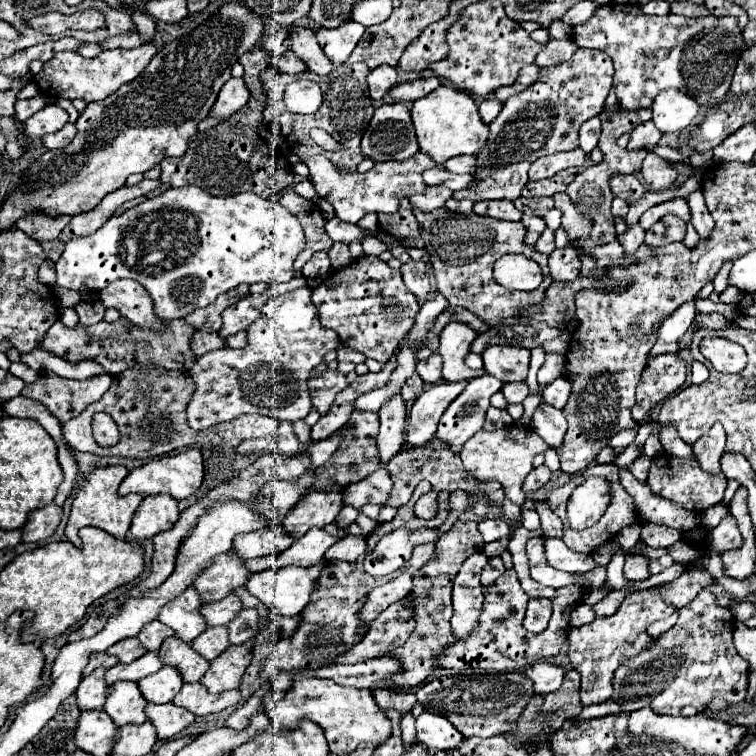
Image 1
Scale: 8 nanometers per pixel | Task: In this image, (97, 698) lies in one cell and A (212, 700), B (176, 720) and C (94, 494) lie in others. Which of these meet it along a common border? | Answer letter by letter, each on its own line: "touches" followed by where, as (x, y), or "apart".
A: apart
B: apart
C: apart

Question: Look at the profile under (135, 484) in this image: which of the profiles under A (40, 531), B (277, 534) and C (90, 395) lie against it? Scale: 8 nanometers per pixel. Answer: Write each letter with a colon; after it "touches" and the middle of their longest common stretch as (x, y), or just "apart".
A: apart
B: apart
C: apart

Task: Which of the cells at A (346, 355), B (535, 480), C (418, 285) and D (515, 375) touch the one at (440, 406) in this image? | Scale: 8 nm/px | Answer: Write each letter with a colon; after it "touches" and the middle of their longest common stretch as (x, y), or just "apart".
A: apart
B: apart
C: apart
D: apart

